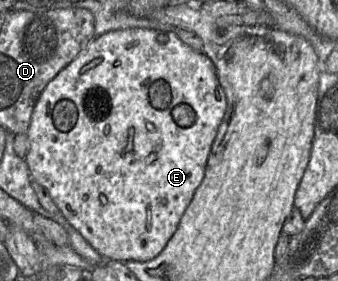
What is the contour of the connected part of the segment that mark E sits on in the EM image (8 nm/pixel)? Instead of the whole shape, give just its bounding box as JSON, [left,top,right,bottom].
[25,28,227,262]

